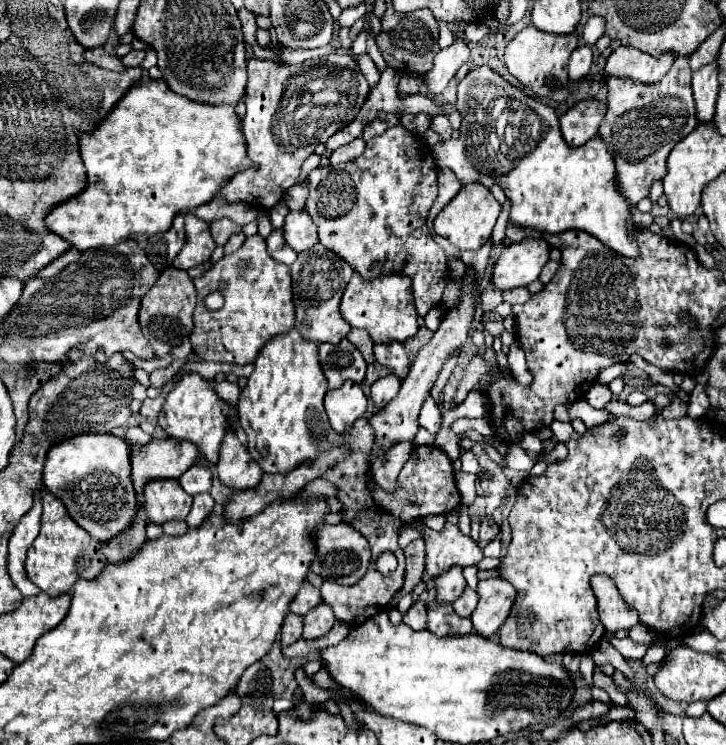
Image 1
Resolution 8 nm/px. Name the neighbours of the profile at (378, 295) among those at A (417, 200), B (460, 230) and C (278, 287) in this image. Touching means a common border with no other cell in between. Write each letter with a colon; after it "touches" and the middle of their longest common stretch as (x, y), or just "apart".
A: touches (395, 273)
B: apart
C: apart

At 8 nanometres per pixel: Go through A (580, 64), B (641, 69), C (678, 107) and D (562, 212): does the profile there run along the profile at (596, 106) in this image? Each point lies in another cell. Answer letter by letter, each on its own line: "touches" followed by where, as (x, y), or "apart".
A: apart
B: apart
C: touches (603, 116)
D: touches (575, 146)

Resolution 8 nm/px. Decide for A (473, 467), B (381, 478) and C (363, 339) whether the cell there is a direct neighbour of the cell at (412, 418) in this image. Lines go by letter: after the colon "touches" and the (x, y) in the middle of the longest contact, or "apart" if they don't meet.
A: apart
B: touches (387, 450)
C: apart

